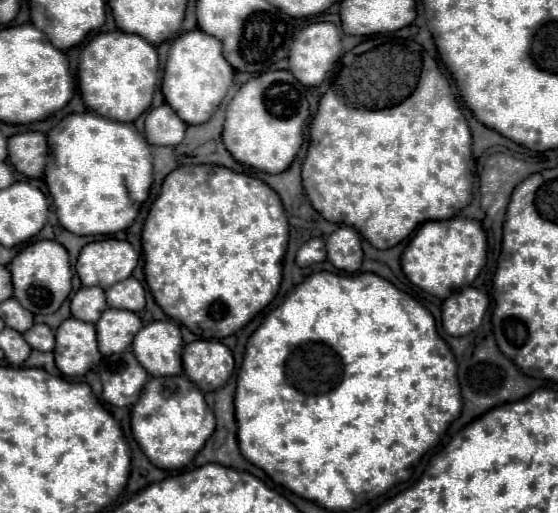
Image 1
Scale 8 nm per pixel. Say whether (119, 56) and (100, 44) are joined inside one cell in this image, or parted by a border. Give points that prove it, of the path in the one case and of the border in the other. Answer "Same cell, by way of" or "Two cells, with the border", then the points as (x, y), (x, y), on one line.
Same cell, by way of (118, 47)

